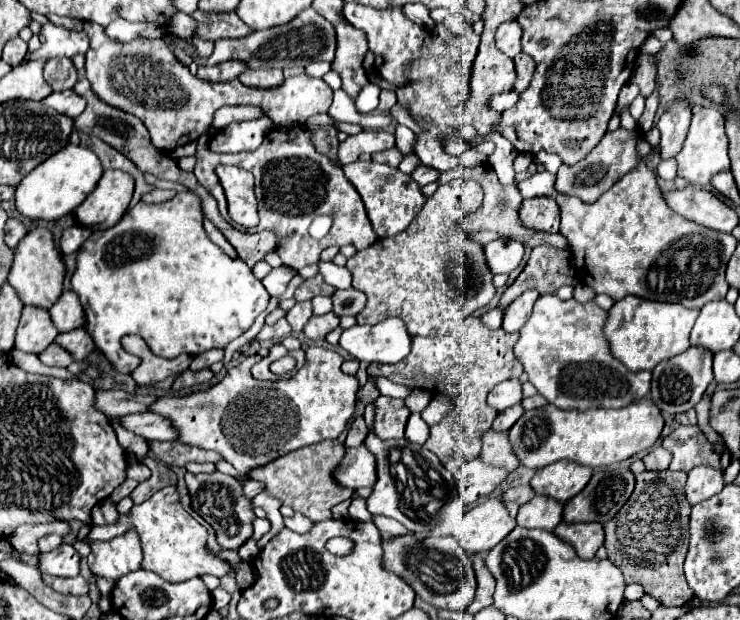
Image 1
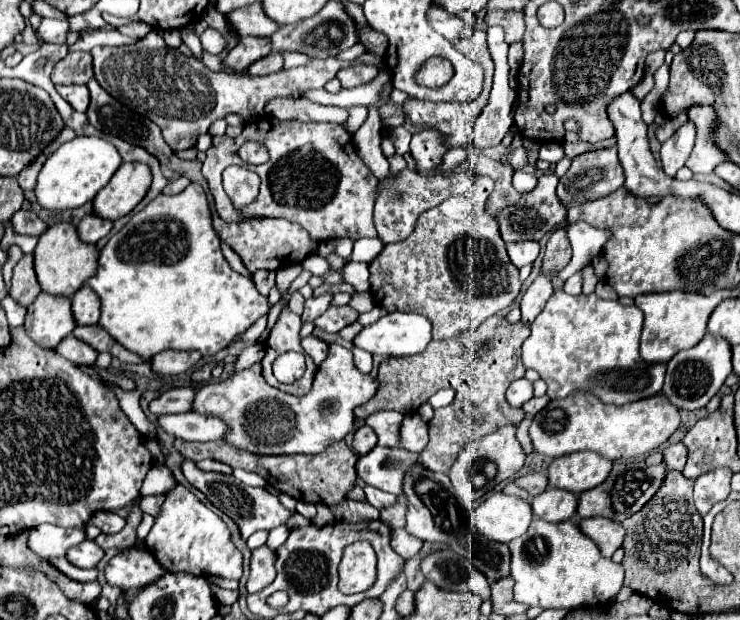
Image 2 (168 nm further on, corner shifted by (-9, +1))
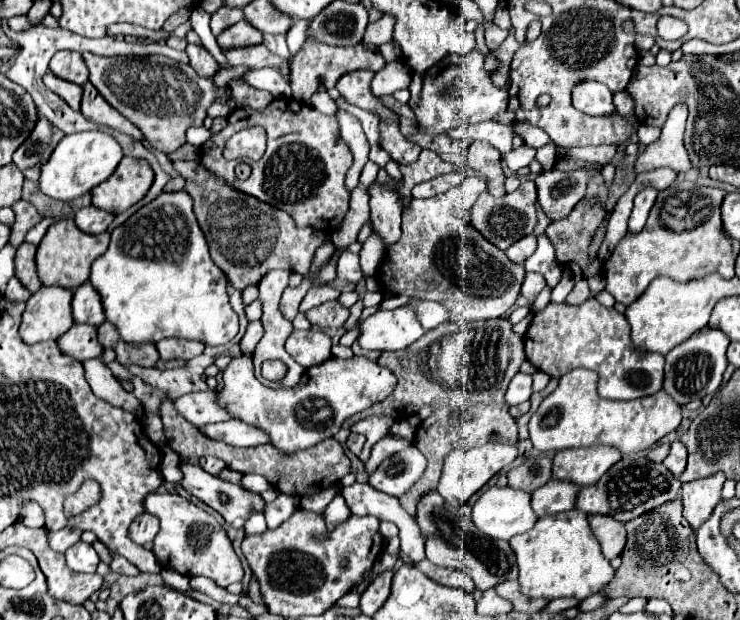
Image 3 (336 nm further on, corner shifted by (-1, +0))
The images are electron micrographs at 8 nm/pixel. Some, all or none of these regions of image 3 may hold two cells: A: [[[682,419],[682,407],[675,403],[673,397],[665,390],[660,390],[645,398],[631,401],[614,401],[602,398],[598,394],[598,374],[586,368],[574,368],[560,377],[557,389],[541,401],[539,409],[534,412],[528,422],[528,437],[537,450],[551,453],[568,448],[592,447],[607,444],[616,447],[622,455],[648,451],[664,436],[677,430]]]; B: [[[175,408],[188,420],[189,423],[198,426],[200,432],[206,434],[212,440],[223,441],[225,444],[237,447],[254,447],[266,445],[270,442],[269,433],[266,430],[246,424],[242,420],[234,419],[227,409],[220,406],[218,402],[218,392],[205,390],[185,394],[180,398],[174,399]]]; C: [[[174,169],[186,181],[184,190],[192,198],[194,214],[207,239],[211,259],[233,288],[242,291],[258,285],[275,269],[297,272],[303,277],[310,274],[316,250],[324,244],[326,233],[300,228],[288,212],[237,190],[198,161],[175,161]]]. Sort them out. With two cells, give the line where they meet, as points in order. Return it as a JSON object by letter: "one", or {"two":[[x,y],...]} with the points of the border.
{"A":"one","B":{"two":[[233,419],[209,423],[199,428]]},"C":"one"}

